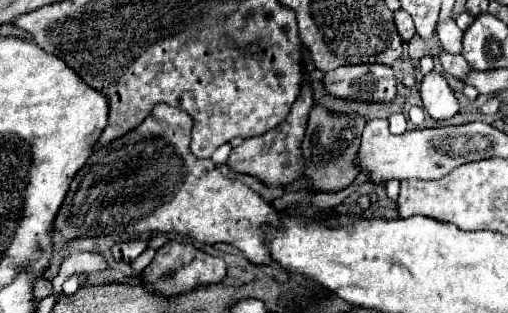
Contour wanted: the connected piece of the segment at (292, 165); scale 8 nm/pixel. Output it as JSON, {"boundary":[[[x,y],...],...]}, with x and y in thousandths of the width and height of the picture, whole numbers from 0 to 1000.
{"boundary":[[[598,153],[598,275],[594,275],[594,294],[591,294],[583,332],[575,339],[567,377],[547,409],[539,409],[539,415],[531,415],[516,435],[484,441],[472,466],[457,473],[457,486],[445,511],[445,524],[453,530],[457,550],[492,556],[524,594],[555,594],[555,588],[571,588],[571,581],[594,569],[598,505],[594,505],[594,486],[591,486],[591,454],[594,454],[598,409],[602,409],[602,351],[614,345],[614,294],[610,294],[610,275],[606,275],[606,236],[614,224],[618,224],[618,204],[614,204],[602,153]]]}

